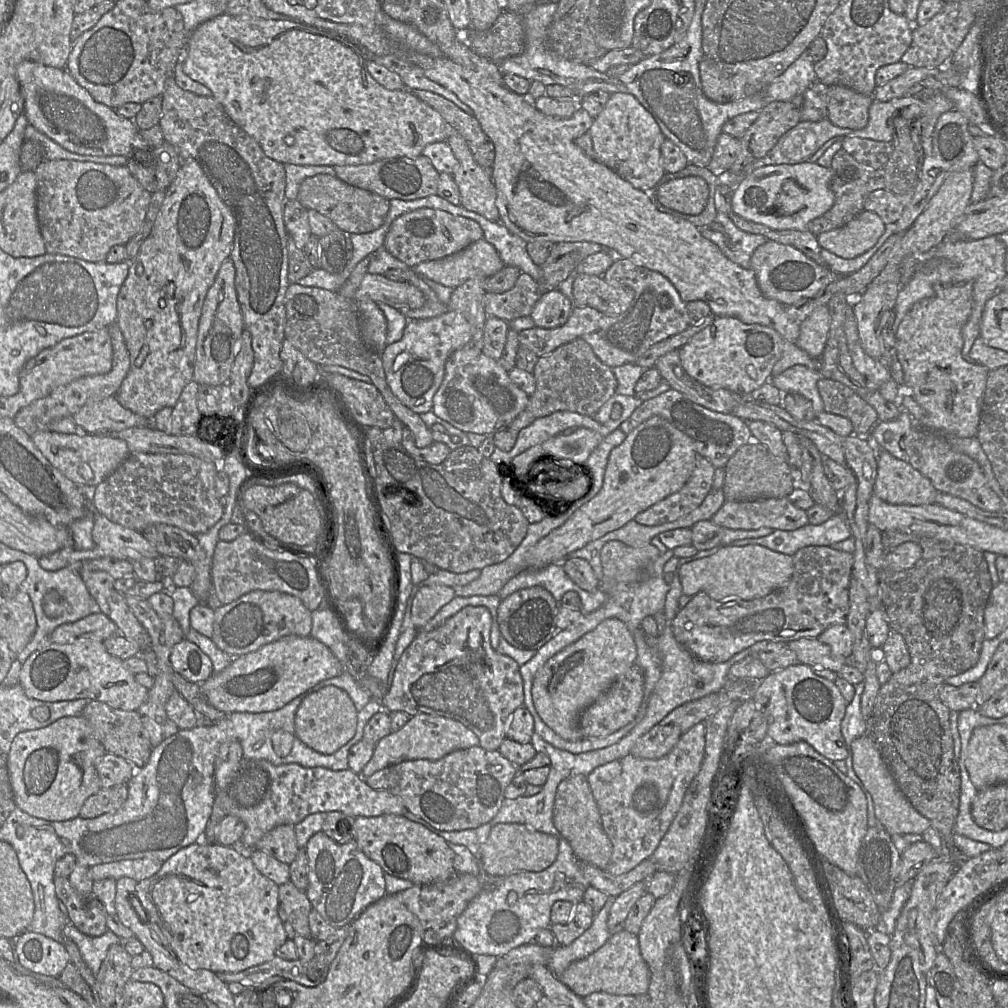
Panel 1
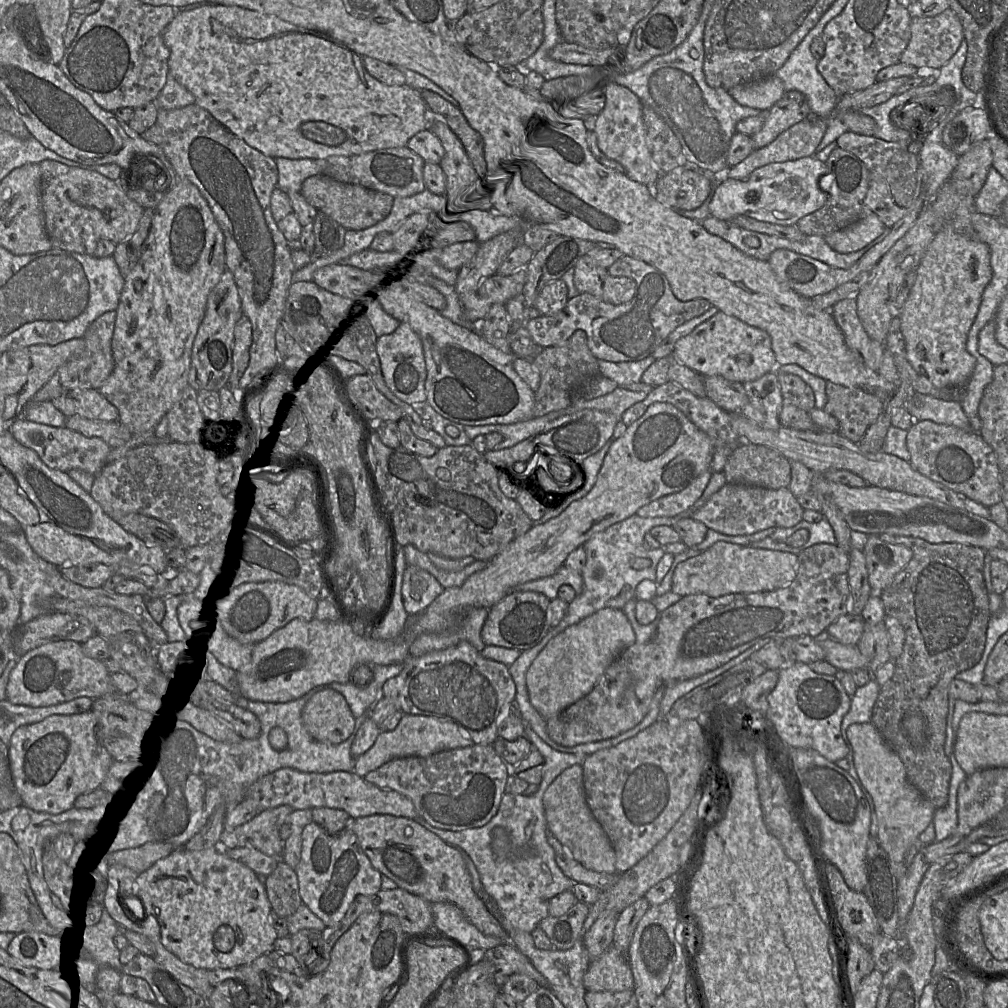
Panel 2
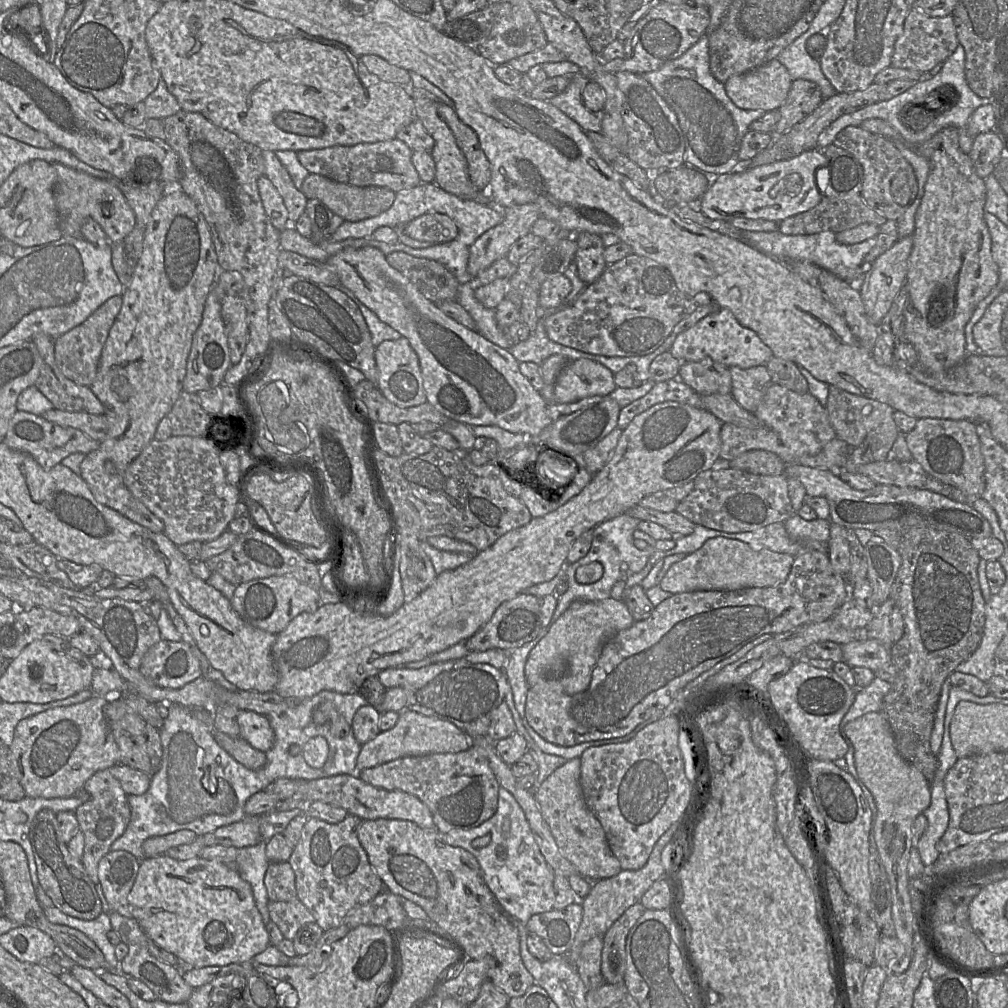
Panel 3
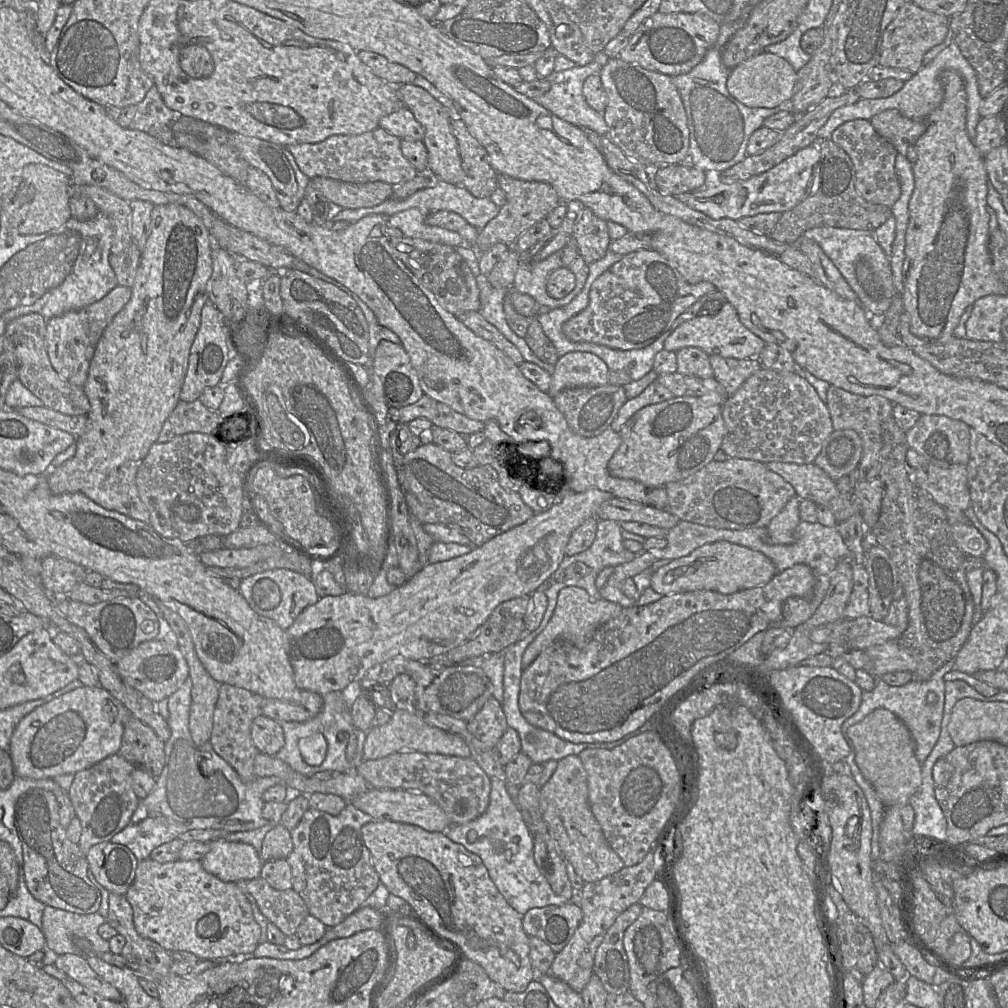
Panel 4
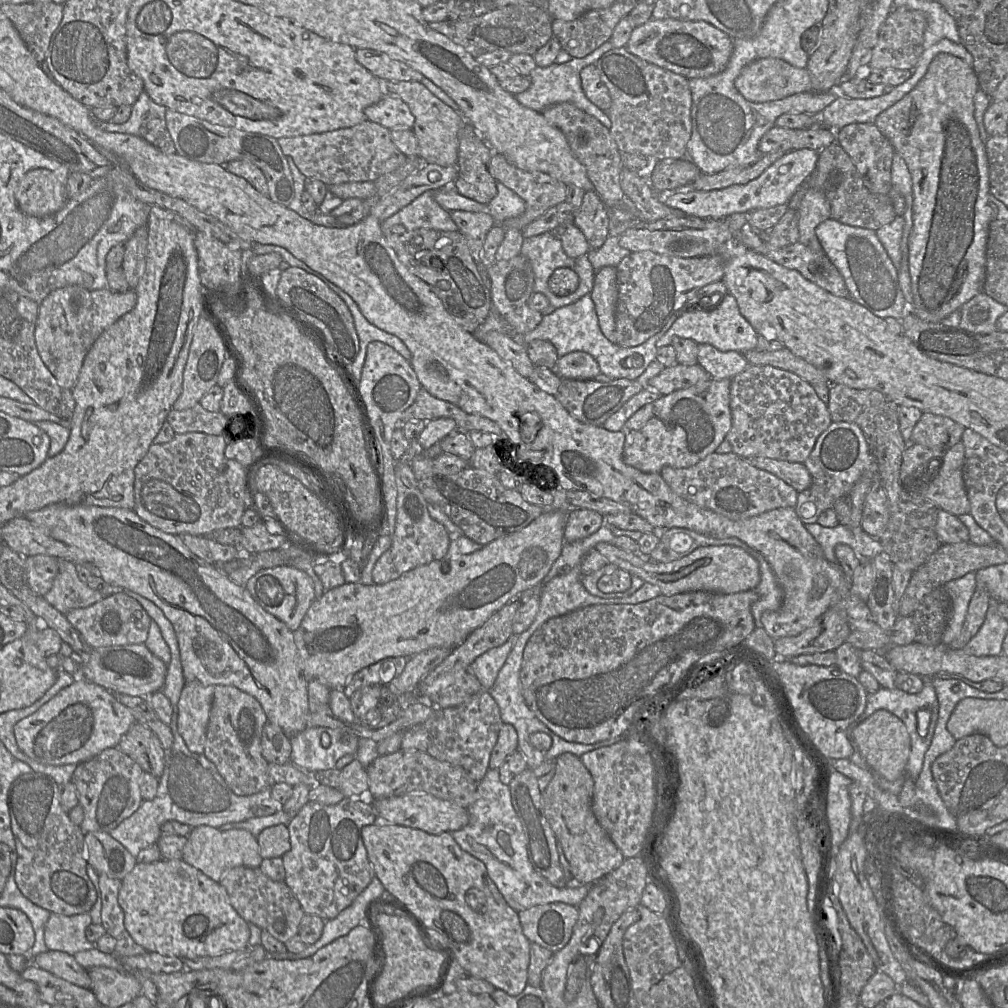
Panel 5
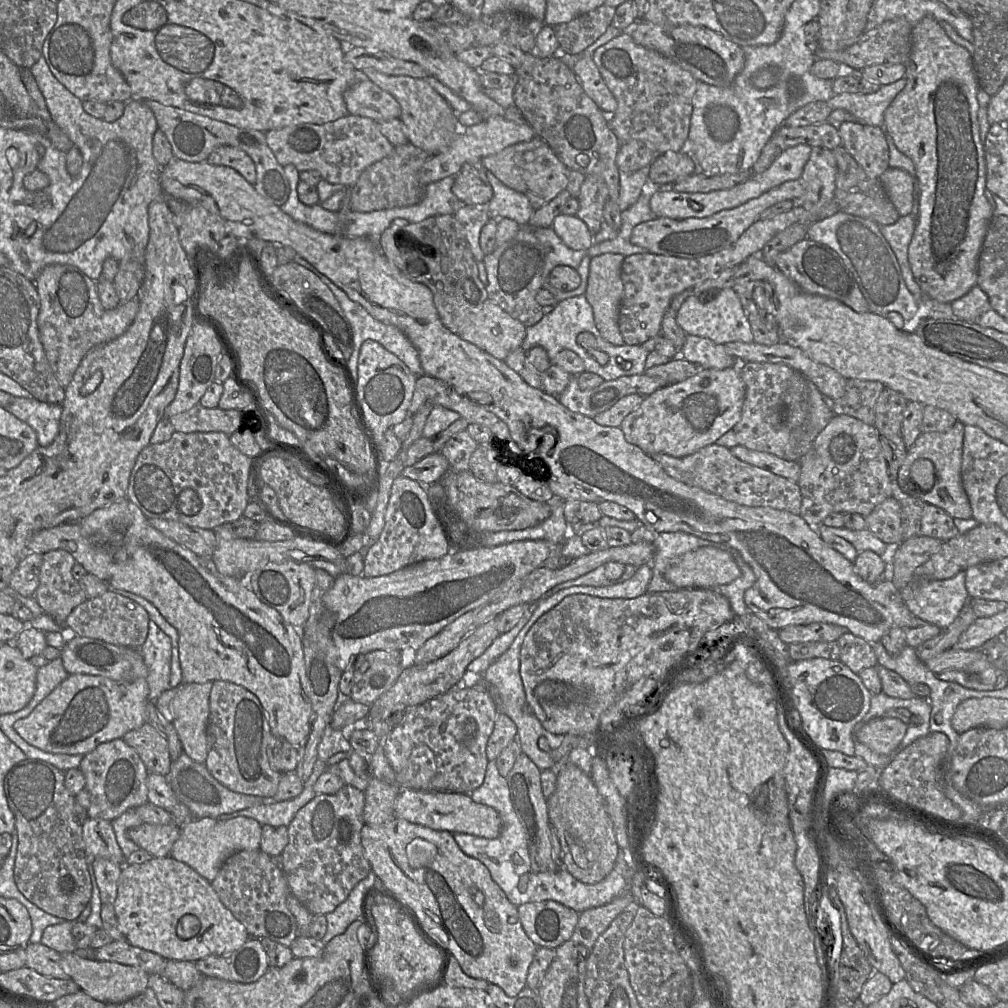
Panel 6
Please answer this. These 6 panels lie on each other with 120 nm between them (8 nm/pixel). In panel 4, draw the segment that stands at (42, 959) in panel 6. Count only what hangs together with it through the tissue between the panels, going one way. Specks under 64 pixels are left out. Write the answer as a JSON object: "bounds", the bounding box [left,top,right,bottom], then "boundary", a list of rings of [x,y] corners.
{"bounds":[54,954,121,1001],"boundary":[[[62,954],[58,955],[54,965],[69,978],[99,996],[113,1001],[121,1001],[120,991],[96,974],[87,963],[86,958],[76,954]]]}

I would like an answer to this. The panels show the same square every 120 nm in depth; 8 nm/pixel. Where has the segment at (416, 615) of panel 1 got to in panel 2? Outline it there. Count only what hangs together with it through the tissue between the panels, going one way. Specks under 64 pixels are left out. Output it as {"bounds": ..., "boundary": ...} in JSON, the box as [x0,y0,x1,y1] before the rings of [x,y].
{"bounds":[402,565,445,615],"boundary":[[[408,565],[403,573],[402,600],[409,615],[423,611],[445,588],[429,572]]]}

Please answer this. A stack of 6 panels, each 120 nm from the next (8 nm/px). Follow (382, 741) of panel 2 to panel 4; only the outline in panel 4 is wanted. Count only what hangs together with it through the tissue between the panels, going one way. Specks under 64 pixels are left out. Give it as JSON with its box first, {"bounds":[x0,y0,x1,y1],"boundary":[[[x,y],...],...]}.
{"bounds":[363,706,471,760],"boundary":[[[409,706],[397,707],[387,723],[379,727],[371,727],[367,731],[363,760],[377,760],[400,751],[418,751],[471,758],[471,751],[462,737],[428,724],[421,713]]]}

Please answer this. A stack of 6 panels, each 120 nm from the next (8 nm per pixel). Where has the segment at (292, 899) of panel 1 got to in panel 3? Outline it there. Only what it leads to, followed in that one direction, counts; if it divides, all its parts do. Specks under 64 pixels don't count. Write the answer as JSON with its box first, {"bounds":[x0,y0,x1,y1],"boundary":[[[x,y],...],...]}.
{"bounds":[264,861,297,901],"boundary":[[[289,861],[270,862],[264,876],[264,885],[271,901],[289,901],[297,897],[295,873]]]}

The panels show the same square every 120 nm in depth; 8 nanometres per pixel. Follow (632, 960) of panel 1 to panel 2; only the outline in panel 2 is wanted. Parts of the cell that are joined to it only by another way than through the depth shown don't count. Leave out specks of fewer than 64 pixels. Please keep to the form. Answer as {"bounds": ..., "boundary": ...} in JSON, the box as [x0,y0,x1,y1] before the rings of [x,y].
{"bounds":[583,944,634,992],"boundary":[[[611,944],[601,956],[590,962],[583,984],[586,992],[633,990],[634,980],[627,954],[620,953]]]}

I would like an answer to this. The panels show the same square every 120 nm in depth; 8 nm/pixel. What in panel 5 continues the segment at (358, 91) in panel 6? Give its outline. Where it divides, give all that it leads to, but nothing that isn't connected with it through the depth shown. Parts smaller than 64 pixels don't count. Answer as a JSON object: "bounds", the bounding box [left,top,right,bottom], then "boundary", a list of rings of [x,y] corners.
{"bounds":[364,94,415,130],"boundary":[[[386,94],[378,103],[364,109],[366,119],[393,129],[412,130],[415,118],[408,105],[399,97]]]}

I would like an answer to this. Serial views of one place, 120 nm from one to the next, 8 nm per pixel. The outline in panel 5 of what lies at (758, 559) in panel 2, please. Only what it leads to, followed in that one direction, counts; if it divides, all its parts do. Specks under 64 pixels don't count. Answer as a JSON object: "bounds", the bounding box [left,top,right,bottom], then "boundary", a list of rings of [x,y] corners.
{"bounds":[595,542,760,596],"boundary":[[[605,542],[598,543],[595,549],[609,564],[659,587],[661,594],[667,596],[695,591],[733,594],[753,590],[760,582],[758,561],[745,550],[731,545],[699,547],[689,555],[668,563],[649,562],[648,555],[626,552]]]}

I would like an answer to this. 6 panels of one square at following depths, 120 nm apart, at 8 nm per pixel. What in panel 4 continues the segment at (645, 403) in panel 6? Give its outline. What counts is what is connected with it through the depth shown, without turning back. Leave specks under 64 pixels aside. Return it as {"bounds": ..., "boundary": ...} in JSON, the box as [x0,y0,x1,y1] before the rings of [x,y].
{"bounds":[608,396,726,489],"boundary":[[[681,396],[648,405],[622,427],[622,443],[608,463],[611,476],[631,479],[648,489],[664,487],[696,473],[714,460],[726,432],[722,406],[700,397]]]}

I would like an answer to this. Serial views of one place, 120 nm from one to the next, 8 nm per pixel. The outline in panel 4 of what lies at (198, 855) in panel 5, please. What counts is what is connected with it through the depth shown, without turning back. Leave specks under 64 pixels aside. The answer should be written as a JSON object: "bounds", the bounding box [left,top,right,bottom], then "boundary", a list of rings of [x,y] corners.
{"bounds":[200,838,264,882],"boundary":[[[223,838],[209,843],[209,851],[200,860],[203,868],[224,882],[253,879],[260,876],[264,860],[253,846]]]}

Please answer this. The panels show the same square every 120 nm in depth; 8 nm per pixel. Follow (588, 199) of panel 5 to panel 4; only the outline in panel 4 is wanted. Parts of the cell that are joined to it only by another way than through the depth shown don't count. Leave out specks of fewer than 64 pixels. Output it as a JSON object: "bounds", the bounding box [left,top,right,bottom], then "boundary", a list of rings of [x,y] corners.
{"bounds":[573,207,611,265],"boundary":[[[585,207],[574,227],[573,240],[579,254],[588,265],[600,260],[605,256],[611,242],[607,222],[597,217],[590,208]]]}

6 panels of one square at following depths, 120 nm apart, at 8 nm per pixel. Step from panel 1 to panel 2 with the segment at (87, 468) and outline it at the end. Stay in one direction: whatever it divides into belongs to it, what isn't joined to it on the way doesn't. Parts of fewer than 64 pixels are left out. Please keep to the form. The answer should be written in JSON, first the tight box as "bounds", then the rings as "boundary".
{"bounds":[9,418,110,476],"boundary":[[[18,418],[9,429],[13,437],[23,446],[35,451],[39,458],[51,469],[68,472],[79,469],[96,476],[106,464],[110,446],[98,437],[86,437],[66,427],[53,427]]]}

